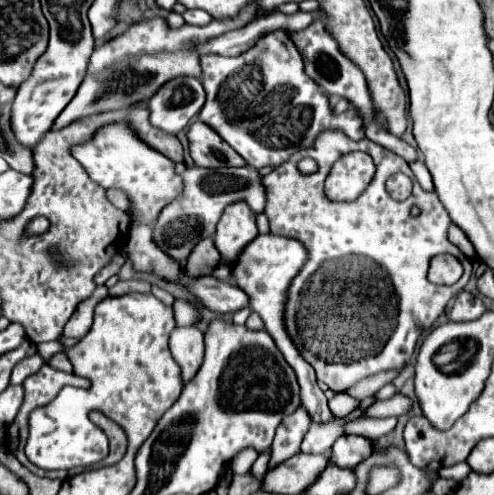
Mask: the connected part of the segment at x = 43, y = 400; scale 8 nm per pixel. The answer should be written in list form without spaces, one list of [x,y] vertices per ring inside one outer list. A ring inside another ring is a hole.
[[[43,365],[35,375],[31,375],[27,381],[25,381],[25,401],[23,401],[23,405],[21,405],[18,413],[23,413],[25,415],[25,419],[27,419],[27,437],[25,437],[25,444],[29,434],[29,425],[28,418],[33,409],[37,409],[37,407],[43,407],[43,405],[47,405],[51,399],[55,399],[55,395],[61,391],[61,387],[65,387],[65,385],[75,385],[75,387],[83,387],[83,389],[87,389],[89,387],[89,379],[85,379],[85,377],[79,377],[79,375],[75,375],[75,373],[65,373],[65,371],[59,371],[59,369],[53,369],[51,365]]]

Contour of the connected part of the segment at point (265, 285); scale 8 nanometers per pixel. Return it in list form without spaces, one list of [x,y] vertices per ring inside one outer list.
[[[257,235],[241,253],[239,257],[231,263],[231,277],[235,281],[235,285],[245,291],[249,295],[249,307],[263,319],[265,329],[269,331],[269,335],[273,337],[275,345],[279,347],[279,351],[283,353],[285,361],[293,367],[299,387],[301,387],[301,401],[303,407],[307,407],[307,411],[311,411],[311,419],[331,419],[331,411],[327,407],[327,397],[325,393],[319,389],[317,381],[315,381],[315,371],[313,367],[299,355],[299,351],[295,349],[293,341],[289,339],[285,325],[283,325],[283,309],[285,309],[285,299],[283,299],[283,291],[287,291],[291,279],[299,273],[299,267],[303,267],[307,259],[307,251],[305,247],[297,241],[297,239],[289,239],[289,237],[279,237],[279,235]]]

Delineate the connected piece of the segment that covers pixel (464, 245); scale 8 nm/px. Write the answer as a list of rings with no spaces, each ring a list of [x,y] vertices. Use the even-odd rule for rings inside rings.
[[[451,225],[449,227],[449,239],[451,239],[451,243],[455,243],[467,257],[475,257],[475,249],[473,249],[473,245],[471,245],[471,241],[465,237],[465,233],[457,227],[457,225]]]

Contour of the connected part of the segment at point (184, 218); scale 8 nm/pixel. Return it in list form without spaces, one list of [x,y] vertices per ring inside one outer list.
[[[185,167],[181,173],[183,189],[177,199],[163,207],[159,213],[155,227],[153,227],[153,241],[161,251],[171,255],[173,259],[187,259],[199,239],[213,237],[215,225],[219,215],[229,203],[247,201],[255,213],[261,213],[267,203],[267,195],[263,195],[261,173],[253,167],[219,167],[219,169],[205,169],[205,167]]]

